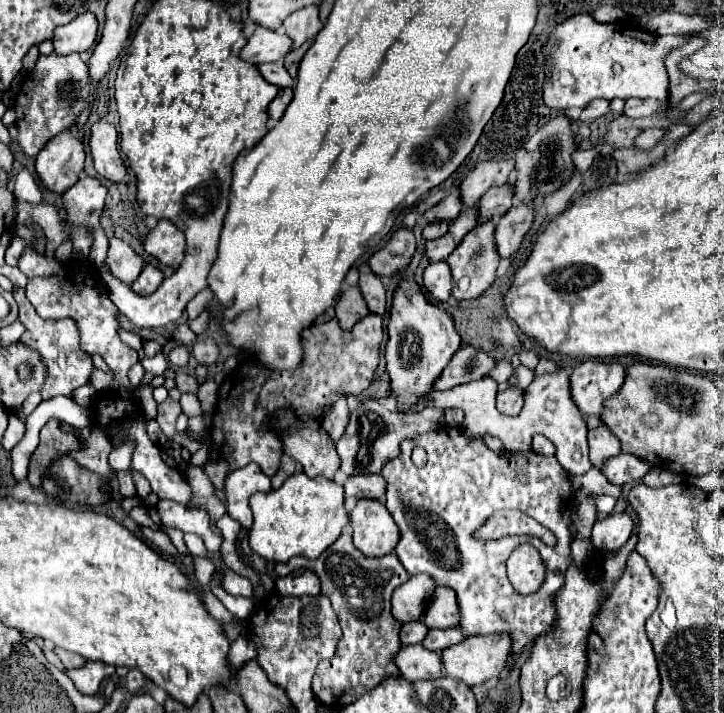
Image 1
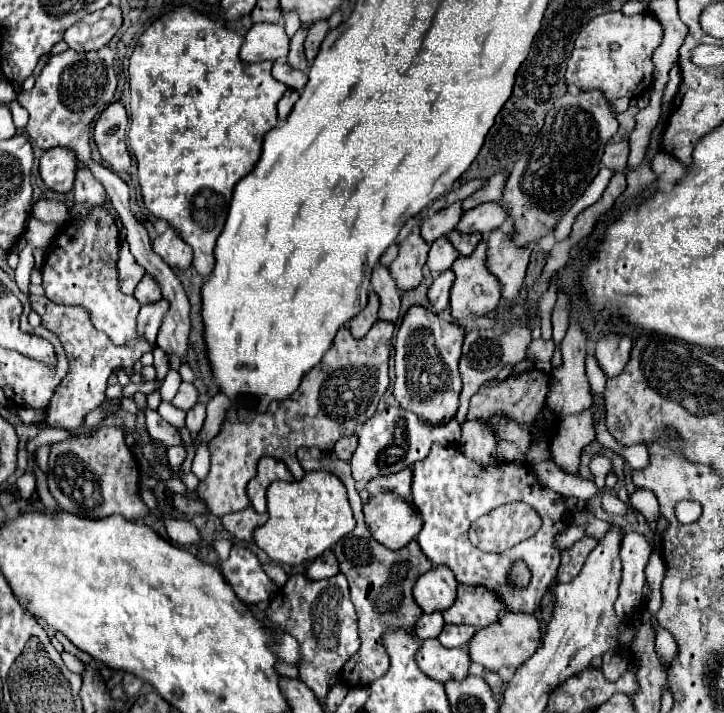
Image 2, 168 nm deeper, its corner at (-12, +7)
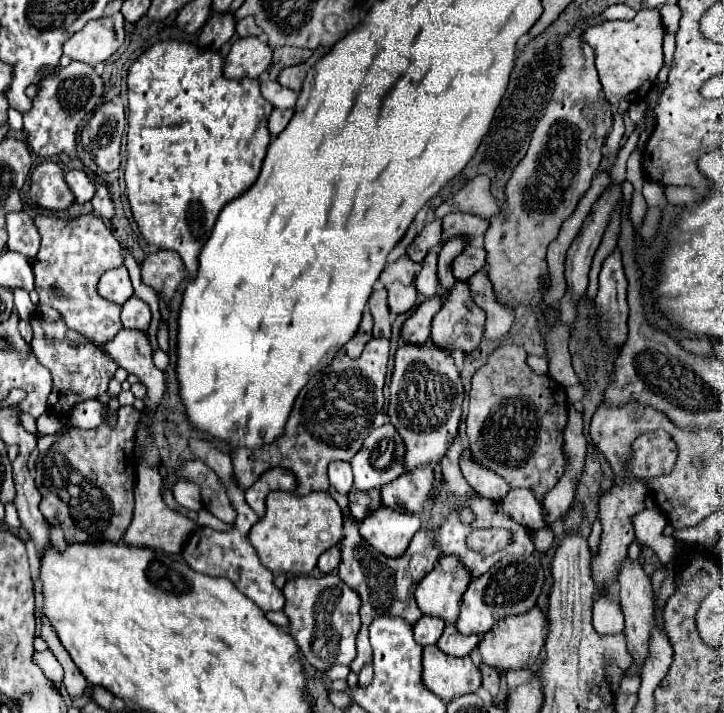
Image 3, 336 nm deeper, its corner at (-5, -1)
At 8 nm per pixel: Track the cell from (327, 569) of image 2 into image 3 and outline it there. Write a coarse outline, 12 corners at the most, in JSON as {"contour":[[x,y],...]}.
{"contour":[[333,546],[317,562],[321,574],[337,570],[339,548]]}

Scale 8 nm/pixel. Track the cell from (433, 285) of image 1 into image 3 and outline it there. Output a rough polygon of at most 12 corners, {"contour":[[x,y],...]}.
{"contour":[[435,296],[417,306],[403,324],[407,344],[425,344],[429,324],[441,310]]}

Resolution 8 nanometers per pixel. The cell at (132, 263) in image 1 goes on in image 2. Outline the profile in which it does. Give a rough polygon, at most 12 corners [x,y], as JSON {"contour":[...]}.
{"contour":[[122,242],[118,258],[120,290],[132,296],[146,274]]}

